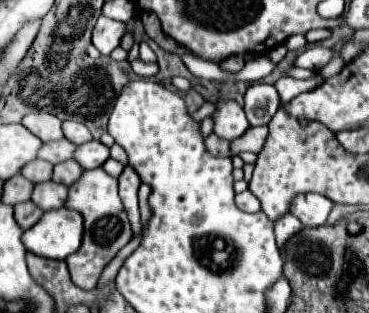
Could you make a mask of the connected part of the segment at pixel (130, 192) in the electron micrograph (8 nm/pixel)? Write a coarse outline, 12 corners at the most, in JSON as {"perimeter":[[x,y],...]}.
{"perimeter":[[125,166],[119,196],[131,222],[133,236],[141,232],[137,188],[141,180]]}

